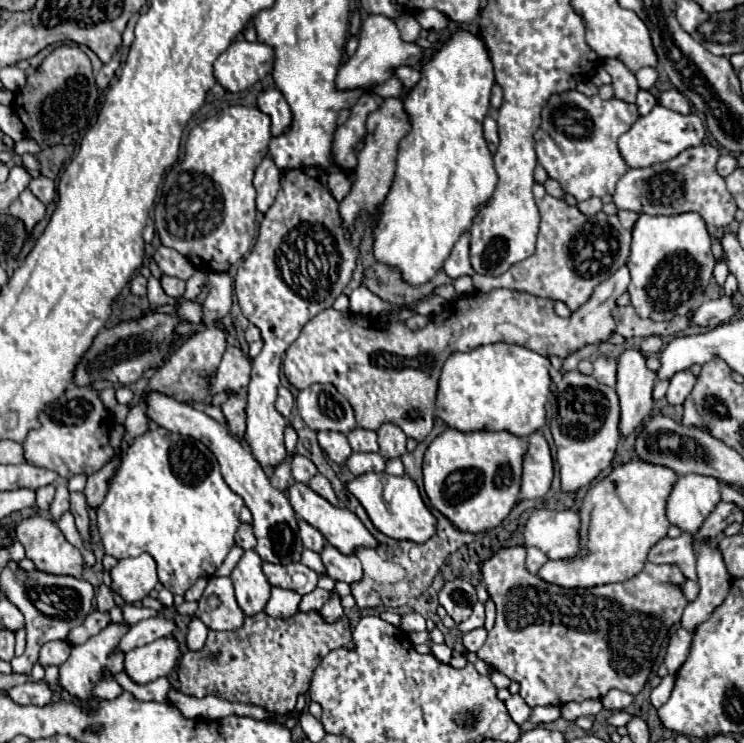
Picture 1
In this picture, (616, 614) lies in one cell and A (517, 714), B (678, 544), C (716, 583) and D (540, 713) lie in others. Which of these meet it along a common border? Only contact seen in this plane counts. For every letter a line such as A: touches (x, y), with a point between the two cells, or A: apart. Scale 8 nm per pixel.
A: touches (525, 701)
B: touches (669, 563)
C: touches (682, 613)
D: touches (545, 705)

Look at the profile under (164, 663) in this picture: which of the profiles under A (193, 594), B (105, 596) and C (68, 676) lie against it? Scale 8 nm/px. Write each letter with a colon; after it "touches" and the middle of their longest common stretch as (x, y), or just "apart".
A: apart
B: apart
C: touches (123, 662)

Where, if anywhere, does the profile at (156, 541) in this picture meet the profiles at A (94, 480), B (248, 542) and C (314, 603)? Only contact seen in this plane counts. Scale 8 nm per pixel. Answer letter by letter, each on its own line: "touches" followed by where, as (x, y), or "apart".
A: touches (108, 480)
B: touches (235, 533)
C: apart

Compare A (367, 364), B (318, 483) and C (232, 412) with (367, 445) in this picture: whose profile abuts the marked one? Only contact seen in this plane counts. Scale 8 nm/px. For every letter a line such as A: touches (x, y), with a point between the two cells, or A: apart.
A: touches (367, 428)
B: apart
C: apart

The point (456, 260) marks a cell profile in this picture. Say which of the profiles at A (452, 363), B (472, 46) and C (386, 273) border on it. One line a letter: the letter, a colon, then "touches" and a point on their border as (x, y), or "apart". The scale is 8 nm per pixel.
A: apart
B: touches (452, 247)
C: touches (448, 274)

